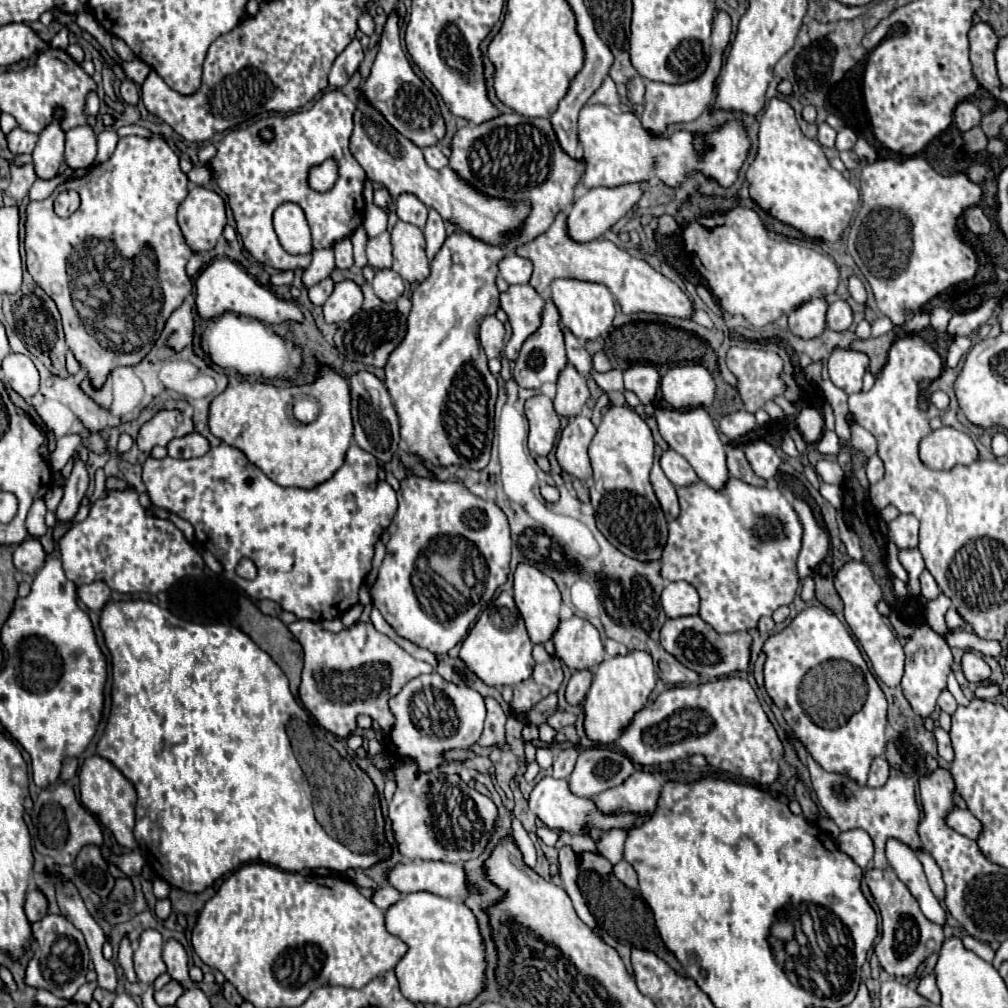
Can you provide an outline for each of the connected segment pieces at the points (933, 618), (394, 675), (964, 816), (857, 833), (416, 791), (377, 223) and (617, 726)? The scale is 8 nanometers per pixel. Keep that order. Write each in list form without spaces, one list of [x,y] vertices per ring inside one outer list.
[[[943,591],[939,593],[937,599],[933,599],[933,601],[929,601],[929,603],[925,605],[927,623],[929,623],[929,627],[931,627],[935,633],[939,633],[939,635],[943,635],[943,633],[947,631],[945,613],[947,613],[949,607],[951,607],[951,599],[949,599]]]
[[[295,621],[289,631],[299,639],[303,647],[303,675],[299,687],[299,699],[305,709],[339,739],[347,739],[357,727],[357,715],[369,715],[389,733],[393,727],[393,715],[389,715],[387,699],[395,695],[409,679],[431,673],[433,667],[425,661],[411,657],[405,649],[393,643],[387,635],[379,633],[373,623],[357,621],[351,629],[341,633],[323,631],[315,621]]]
[[[955,807],[955,809],[947,815],[947,823],[949,823],[955,831],[959,831],[961,835],[965,835],[965,837],[969,837],[969,839],[979,839],[981,833],[983,833],[981,821],[979,821],[971,811],[967,811],[967,809]]]
[[[853,829],[847,833],[841,833],[837,837],[837,845],[843,853],[847,853],[861,869],[871,865],[873,859],[873,841],[871,837],[861,831],[861,829]]]
[[[415,765],[393,767],[393,779],[397,791],[389,803],[391,829],[397,841],[397,849],[407,859],[463,863],[477,857],[489,841],[495,825],[495,803],[471,789],[459,775],[449,777],[447,771],[431,771],[415,777]]]
[[[369,179],[364,183],[363,197],[366,211],[365,219],[363,219],[363,227],[367,229],[369,237],[377,237],[379,233],[383,233],[387,229],[387,211],[374,205],[373,187],[371,187]]]
[[[631,651],[627,655],[607,657],[595,669],[591,689],[585,699],[585,731],[587,737],[601,745],[611,745],[617,741],[621,731],[629,725],[629,719],[647,703],[651,691],[655,689],[657,673],[653,659],[645,651]]]

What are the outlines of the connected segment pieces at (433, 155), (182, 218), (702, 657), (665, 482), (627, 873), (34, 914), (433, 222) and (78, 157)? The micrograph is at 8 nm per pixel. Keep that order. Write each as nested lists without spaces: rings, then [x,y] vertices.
[[[439,145],[425,147],[423,153],[425,153],[425,161],[427,161],[427,165],[431,165],[433,169],[441,169],[441,167],[447,167],[447,165],[449,165],[449,159],[441,153]]]
[[[195,185],[181,201],[177,221],[191,249],[205,253],[215,247],[227,223],[225,201],[215,191]]]
[[[699,615],[693,617],[677,617],[677,619],[667,619],[665,625],[661,627],[661,647],[671,653],[681,665],[687,669],[699,673],[705,679],[717,679],[717,677],[727,677],[735,671],[743,671],[749,665],[749,645],[751,645],[751,635],[747,631],[737,631],[729,635],[719,635],[709,627]]]
[[[655,444],[655,461],[653,469],[651,469],[651,485],[655,489],[655,495],[657,495],[659,503],[661,503],[661,509],[665,513],[667,521],[673,521],[677,517],[677,513],[679,513],[679,501],[677,501],[677,493],[675,493],[673,483],[669,483],[669,479],[661,471],[659,459],[662,453],[663,449]]]
[[[621,860],[619,863],[615,864],[613,867],[614,876],[623,884],[631,889],[638,888],[638,878],[635,870],[629,863]]]
[[[29,891],[27,899],[25,899],[25,915],[29,919],[29,923],[37,923],[45,917],[45,909],[47,909],[47,899],[37,891]]]
[[[429,209],[429,219],[427,219],[423,233],[425,233],[425,239],[427,239],[427,257],[433,261],[433,257],[437,255],[437,251],[443,247],[443,243],[447,239],[445,223],[435,209]]]
[[[75,127],[65,133],[65,163],[75,169],[87,169],[97,157],[97,137],[91,127]]]

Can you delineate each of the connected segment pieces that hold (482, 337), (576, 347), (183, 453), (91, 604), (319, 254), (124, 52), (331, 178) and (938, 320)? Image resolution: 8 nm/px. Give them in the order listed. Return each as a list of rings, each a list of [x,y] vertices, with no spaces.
[[[487,315],[481,321],[481,329],[479,329],[479,341],[487,353],[489,359],[499,357],[501,349],[503,349],[503,337],[505,337],[505,327],[503,323],[495,317],[495,315]]]
[[[561,327],[563,331],[563,337],[565,337],[565,349],[567,349],[567,359],[569,363],[579,371],[583,373],[585,377],[589,377],[589,371],[591,371],[591,355],[585,351],[583,343],[579,343],[579,339],[565,327]]]
[[[189,433],[185,437],[173,439],[169,445],[169,457],[177,457],[177,459],[193,459],[193,457],[201,457],[209,451],[209,441],[199,435],[199,433]]]
[[[93,581],[87,585],[79,585],[77,595],[91,611],[99,613],[103,609],[103,605],[107,603],[107,599],[111,597],[111,589],[105,581]]]
[[[327,247],[327,249],[321,249],[321,251],[313,251],[313,261],[303,273],[305,287],[311,287],[311,285],[319,283],[327,275],[331,275],[333,269],[335,269],[335,249],[333,247]]]
[[[117,37],[113,39],[113,49],[115,49],[115,53],[119,55],[119,59],[121,59],[121,61],[131,61],[131,59],[135,57],[135,55],[133,55],[133,51],[131,51],[131,49],[121,41],[121,39],[117,39]]]
[[[328,159],[317,169],[313,169],[309,173],[309,185],[315,191],[327,191],[335,184],[338,177],[338,166],[333,159]]]
[[[935,307],[931,313],[929,313],[929,317],[931,317],[931,327],[933,329],[937,329],[937,331],[947,331],[947,325],[949,325],[949,321],[951,321],[951,311],[947,311],[947,309],[943,309],[943,307]]]

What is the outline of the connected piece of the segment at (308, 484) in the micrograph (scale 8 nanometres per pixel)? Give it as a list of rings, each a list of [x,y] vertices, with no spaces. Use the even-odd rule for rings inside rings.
[[[319,363],[315,381],[307,385],[283,389],[277,385],[239,383],[227,387],[211,401],[209,429],[227,445],[241,449],[247,459],[277,485],[311,489],[343,465],[345,451],[353,439],[349,383],[325,363]],[[297,395],[311,395],[319,401],[321,411],[313,423],[301,423],[293,417],[291,403]]]

